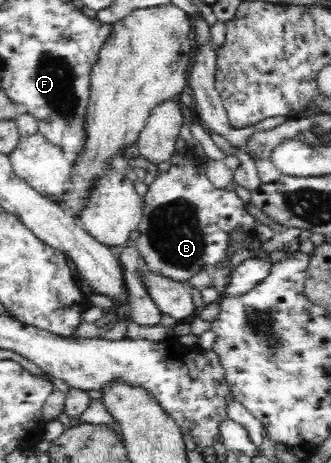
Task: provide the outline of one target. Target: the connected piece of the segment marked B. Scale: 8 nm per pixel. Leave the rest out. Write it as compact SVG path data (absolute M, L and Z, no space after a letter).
M179 135L169 170L158 173L142 199L143 214L137 228L140 236L135 246L150 270L159 275L186 283L203 267L212 274L226 255L230 232L237 229L249 234L243 248L251 250L255 256L264 256L260 250L263 243L254 229L256 220L247 213L242 199L235 191L213 186L200 155Z

